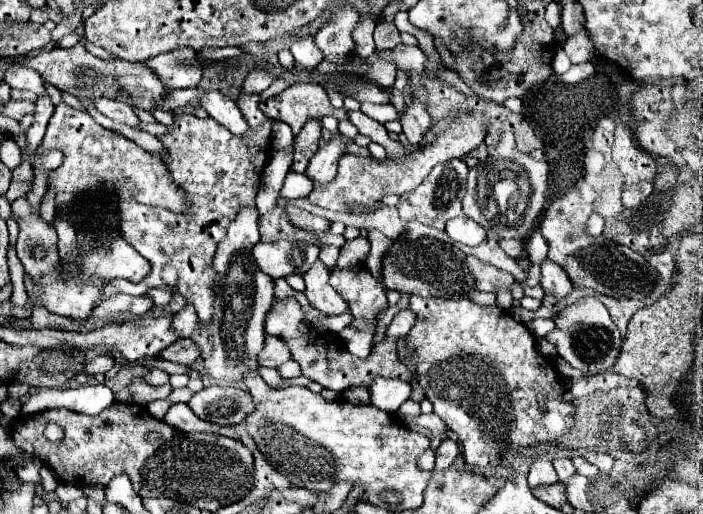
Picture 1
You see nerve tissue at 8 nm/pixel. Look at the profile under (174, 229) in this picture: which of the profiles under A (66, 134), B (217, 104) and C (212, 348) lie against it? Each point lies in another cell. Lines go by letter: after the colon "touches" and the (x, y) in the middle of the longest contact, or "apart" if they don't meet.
A: touches (161, 206)
B: touches (227, 128)
C: touches (215, 268)

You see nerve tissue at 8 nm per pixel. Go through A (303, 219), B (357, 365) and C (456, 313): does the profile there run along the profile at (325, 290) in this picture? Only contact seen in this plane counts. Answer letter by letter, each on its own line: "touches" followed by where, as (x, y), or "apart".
A: apart
B: touches (317, 310)
C: apart

